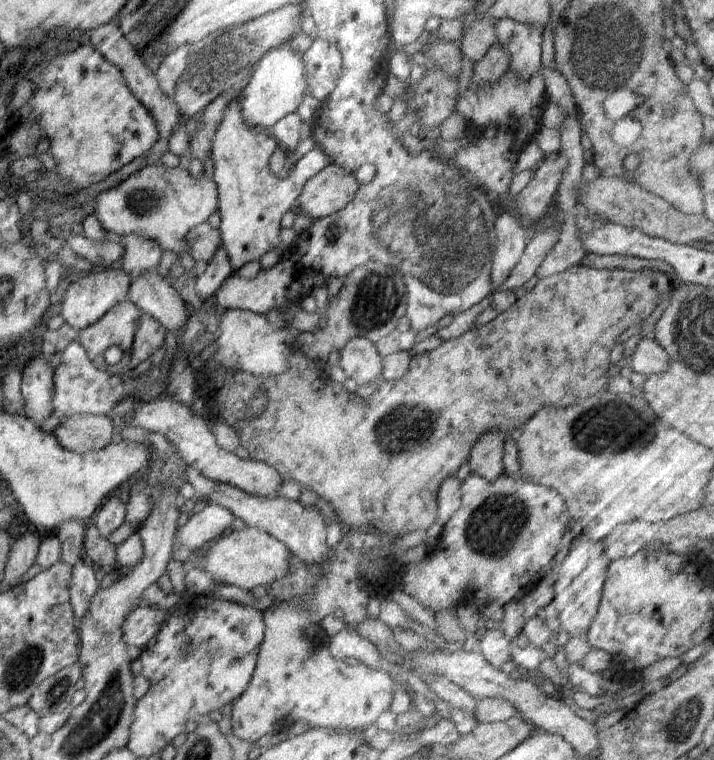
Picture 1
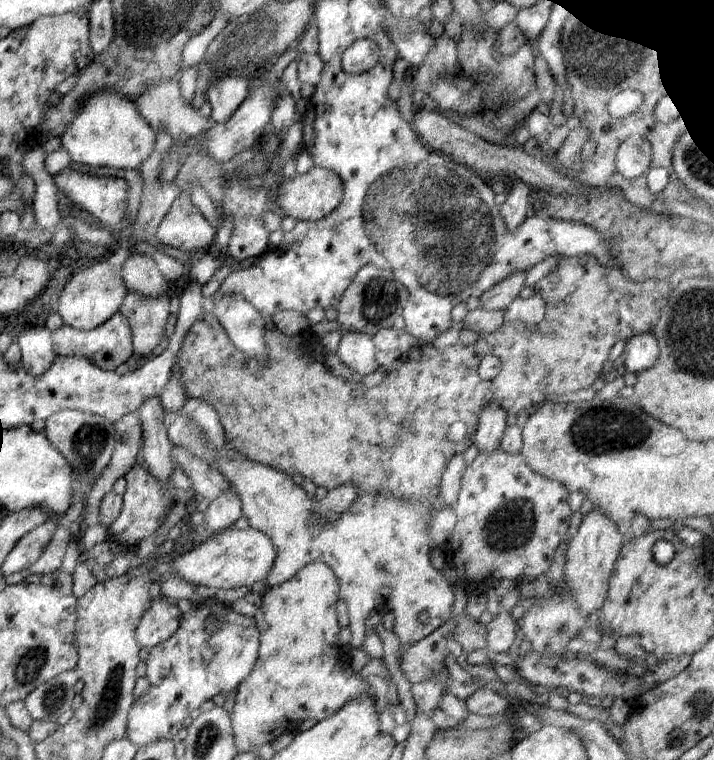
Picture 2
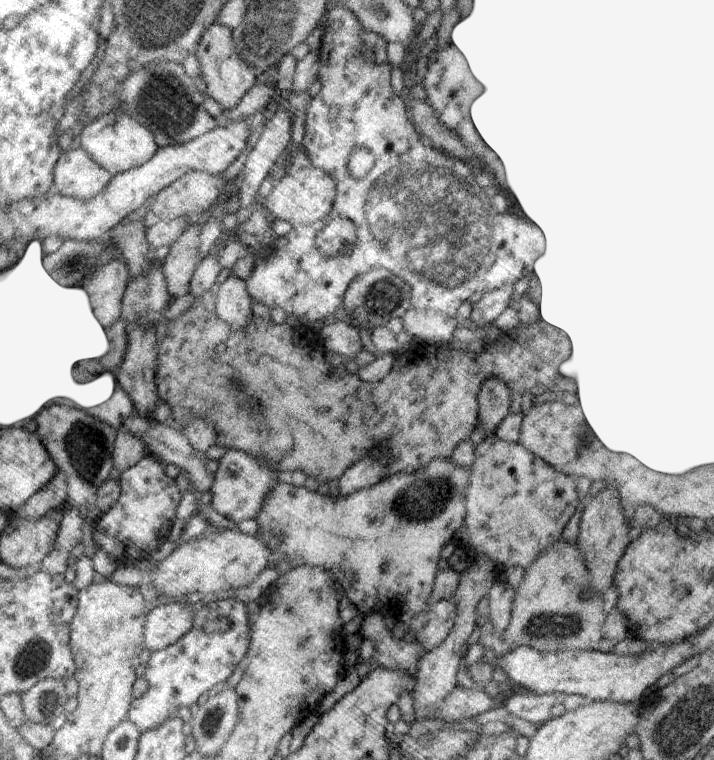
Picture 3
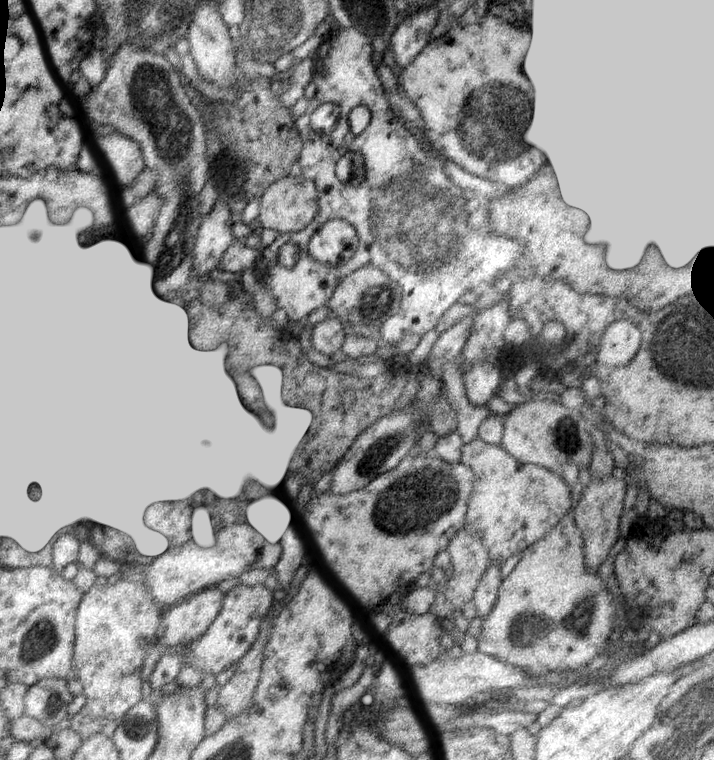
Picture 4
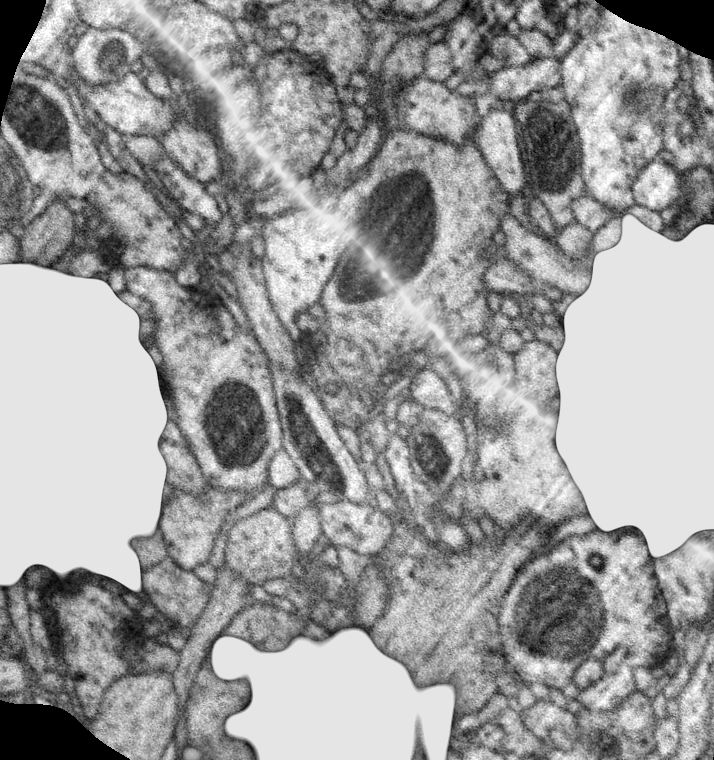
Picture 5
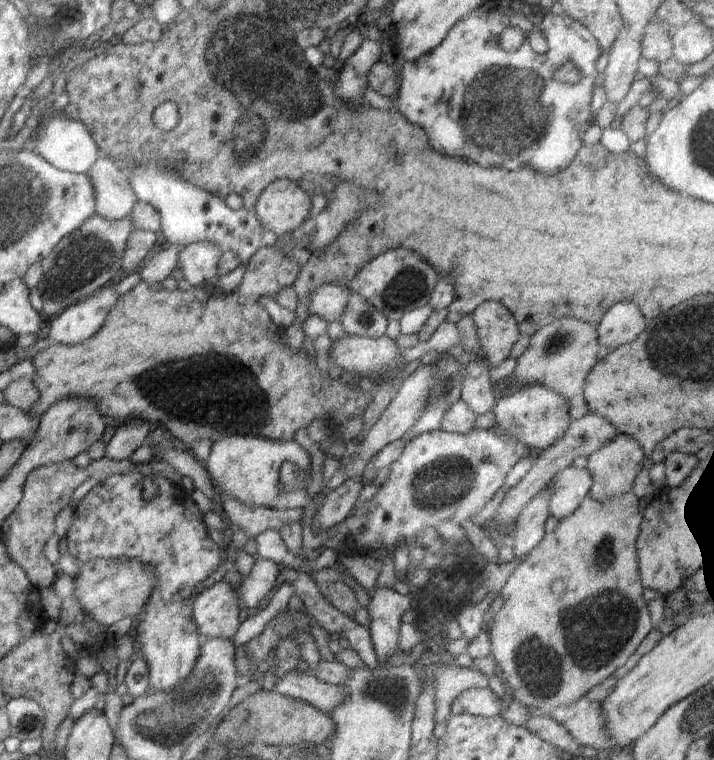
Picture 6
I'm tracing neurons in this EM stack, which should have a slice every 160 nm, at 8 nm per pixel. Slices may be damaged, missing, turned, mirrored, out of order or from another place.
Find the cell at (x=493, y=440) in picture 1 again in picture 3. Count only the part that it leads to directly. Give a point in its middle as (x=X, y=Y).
(x=494, y=406)

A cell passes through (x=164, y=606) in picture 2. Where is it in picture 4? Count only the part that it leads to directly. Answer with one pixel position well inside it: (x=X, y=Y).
(x=185, y=623)

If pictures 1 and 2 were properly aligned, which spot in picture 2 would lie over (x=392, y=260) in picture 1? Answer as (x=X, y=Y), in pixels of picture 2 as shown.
(x=392, y=260)

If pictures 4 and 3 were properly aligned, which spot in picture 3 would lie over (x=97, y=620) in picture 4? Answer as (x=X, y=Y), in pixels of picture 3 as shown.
(x=85, y=626)

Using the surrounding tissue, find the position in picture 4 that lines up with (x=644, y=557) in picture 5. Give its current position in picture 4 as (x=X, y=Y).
(x=416, y=61)

